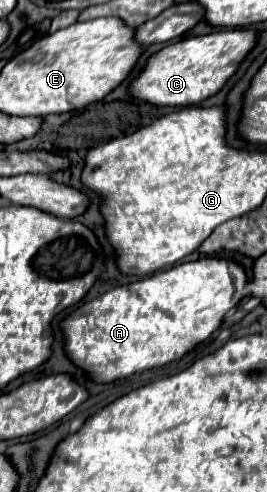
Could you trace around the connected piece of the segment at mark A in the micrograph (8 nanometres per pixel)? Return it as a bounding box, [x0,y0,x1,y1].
[61,257,247,383]

